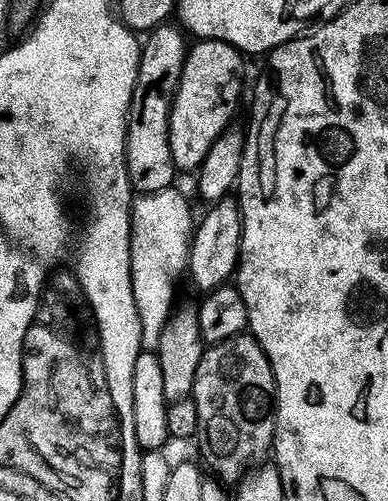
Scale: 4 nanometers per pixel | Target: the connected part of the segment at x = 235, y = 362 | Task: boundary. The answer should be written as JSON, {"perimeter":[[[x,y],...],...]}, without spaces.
{"perimeter":[[[249,333],[233,335],[219,343],[209,344],[200,357],[200,365],[196,365],[194,390],[192,398],[198,414],[198,431],[206,444],[202,447],[201,462],[211,467],[213,474],[223,484],[234,485],[246,474],[255,461],[261,460],[262,454],[271,450],[274,441],[274,374],[272,365],[264,353],[264,349]]]}

